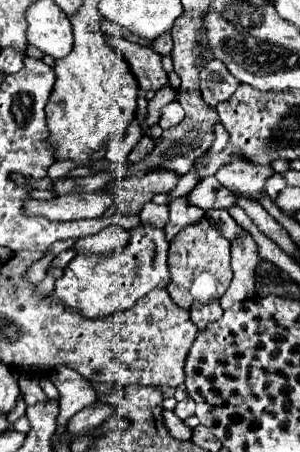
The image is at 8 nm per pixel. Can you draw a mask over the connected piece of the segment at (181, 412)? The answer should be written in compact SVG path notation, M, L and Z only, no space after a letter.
M184 398L182 402L178 402L176 404L176 408L174 408L174 414L180 418L180 420L186 420L188 416L194 416L194 400L192 398Z

